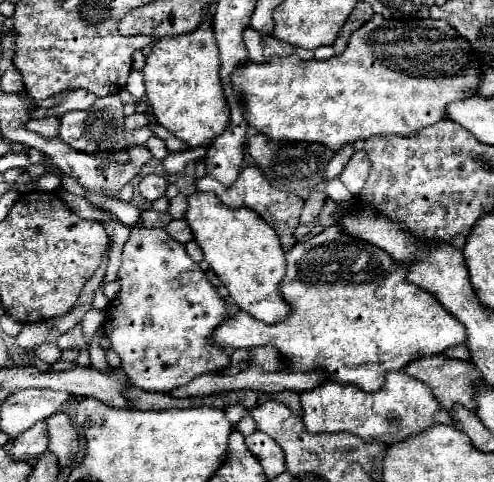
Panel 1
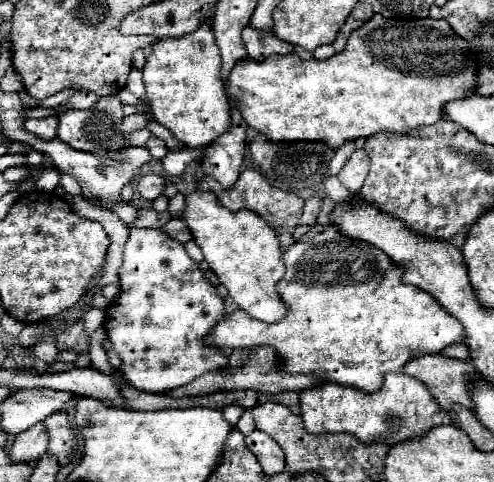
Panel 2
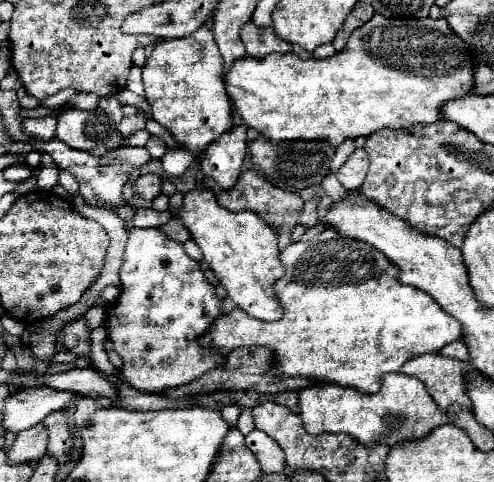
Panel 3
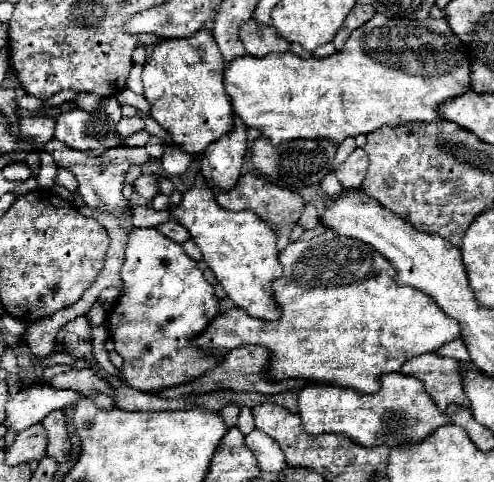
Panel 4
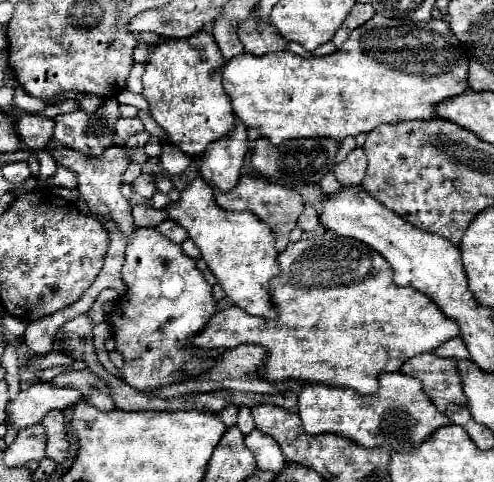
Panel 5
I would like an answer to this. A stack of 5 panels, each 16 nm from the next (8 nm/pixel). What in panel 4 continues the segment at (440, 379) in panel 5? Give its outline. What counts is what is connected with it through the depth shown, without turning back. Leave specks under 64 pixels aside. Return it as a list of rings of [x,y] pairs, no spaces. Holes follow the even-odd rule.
[[[420,354],[412,360],[406,360],[402,370],[408,376],[418,378],[424,384],[424,390],[434,400],[438,410],[446,410],[448,404],[468,406],[468,398],[462,390],[462,378],[458,370],[458,360],[442,358],[438,354]]]

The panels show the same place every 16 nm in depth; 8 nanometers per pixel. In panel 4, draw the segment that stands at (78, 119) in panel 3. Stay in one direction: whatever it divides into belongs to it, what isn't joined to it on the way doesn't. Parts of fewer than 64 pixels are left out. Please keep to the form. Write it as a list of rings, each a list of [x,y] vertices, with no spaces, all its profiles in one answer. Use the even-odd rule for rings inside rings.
[[[108,96],[100,102],[96,112],[74,110],[56,116],[54,138],[68,148],[102,154],[108,148],[120,146],[116,140],[116,122],[122,118],[116,96]]]

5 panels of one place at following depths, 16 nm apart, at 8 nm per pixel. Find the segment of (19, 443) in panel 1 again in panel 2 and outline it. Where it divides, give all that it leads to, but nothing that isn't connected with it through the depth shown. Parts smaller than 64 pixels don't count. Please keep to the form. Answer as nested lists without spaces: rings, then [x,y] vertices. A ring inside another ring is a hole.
[[[40,422],[16,436],[12,448],[8,450],[8,458],[14,464],[38,460],[46,452],[46,446],[48,446],[48,434],[46,434],[44,424]]]

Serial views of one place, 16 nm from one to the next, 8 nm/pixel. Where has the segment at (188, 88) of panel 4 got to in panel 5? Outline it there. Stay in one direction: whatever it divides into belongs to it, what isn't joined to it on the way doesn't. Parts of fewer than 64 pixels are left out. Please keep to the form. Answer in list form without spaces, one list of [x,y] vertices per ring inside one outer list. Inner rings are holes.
[[[202,30],[190,38],[162,40],[156,44],[142,76],[142,96],[150,104],[152,118],[164,128],[166,138],[190,158],[200,156],[210,142],[232,134],[236,128],[232,102],[222,88],[220,76],[212,76],[220,64],[224,64],[224,56],[218,44],[212,34]]]

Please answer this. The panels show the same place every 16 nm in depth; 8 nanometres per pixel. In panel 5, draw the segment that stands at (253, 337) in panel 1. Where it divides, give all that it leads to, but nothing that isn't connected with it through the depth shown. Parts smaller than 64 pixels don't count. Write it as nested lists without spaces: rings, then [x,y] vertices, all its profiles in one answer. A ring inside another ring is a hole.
[[[324,232],[308,240],[290,244],[278,254],[282,274],[270,280],[270,300],[278,312],[274,320],[250,316],[238,306],[218,310],[206,328],[188,338],[196,348],[232,348],[240,344],[258,344],[266,350],[264,364],[258,368],[258,378],[270,386],[288,382],[298,384],[326,384],[336,388],[350,388],[358,394],[374,394],[378,390],[376,376],[380,372],[398,370],[408,358],[424,354],[440,346],[444,340],[458,336],[454,320],[444,316],[440,308],[422,292],[414,288],[398,288],[392,282],[392,268],[388,262],[364,242]]]

